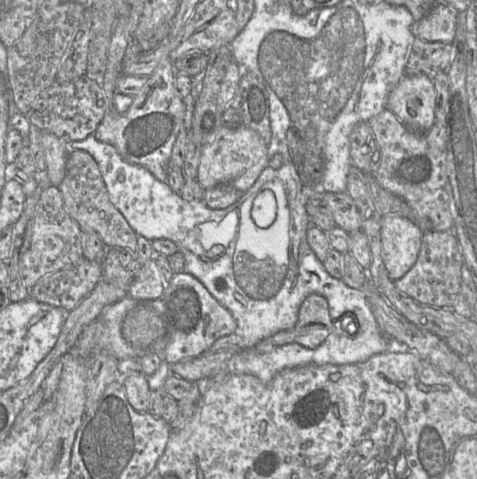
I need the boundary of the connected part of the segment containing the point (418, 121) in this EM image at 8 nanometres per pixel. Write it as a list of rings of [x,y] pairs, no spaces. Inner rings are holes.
[[[404,76],[390,92],[389,108],[410,129],[426,133],[436,122],[436,90],[432,78]]]

